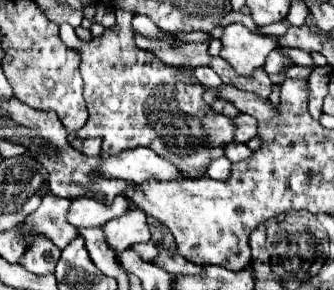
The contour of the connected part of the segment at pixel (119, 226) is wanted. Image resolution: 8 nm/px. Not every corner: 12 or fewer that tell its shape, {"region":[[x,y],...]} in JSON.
{"region":[[128,210],[106,222],[110,248],[150,240],[146,212]]}

